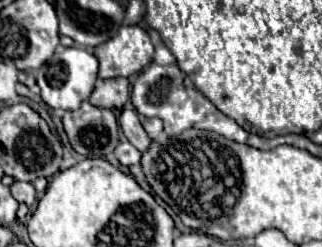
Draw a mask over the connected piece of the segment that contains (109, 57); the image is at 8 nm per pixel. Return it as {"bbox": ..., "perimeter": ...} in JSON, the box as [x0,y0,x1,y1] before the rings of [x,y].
{"bbox":[92,25,154,79],"perimeter":[[[122,25],[118,29],[118,35],[94,47],[92,53],[100,63],[100,79],[132,77],[138,75],[152,61],[154,45],[150,43],[148,33],[138,25]]]}

